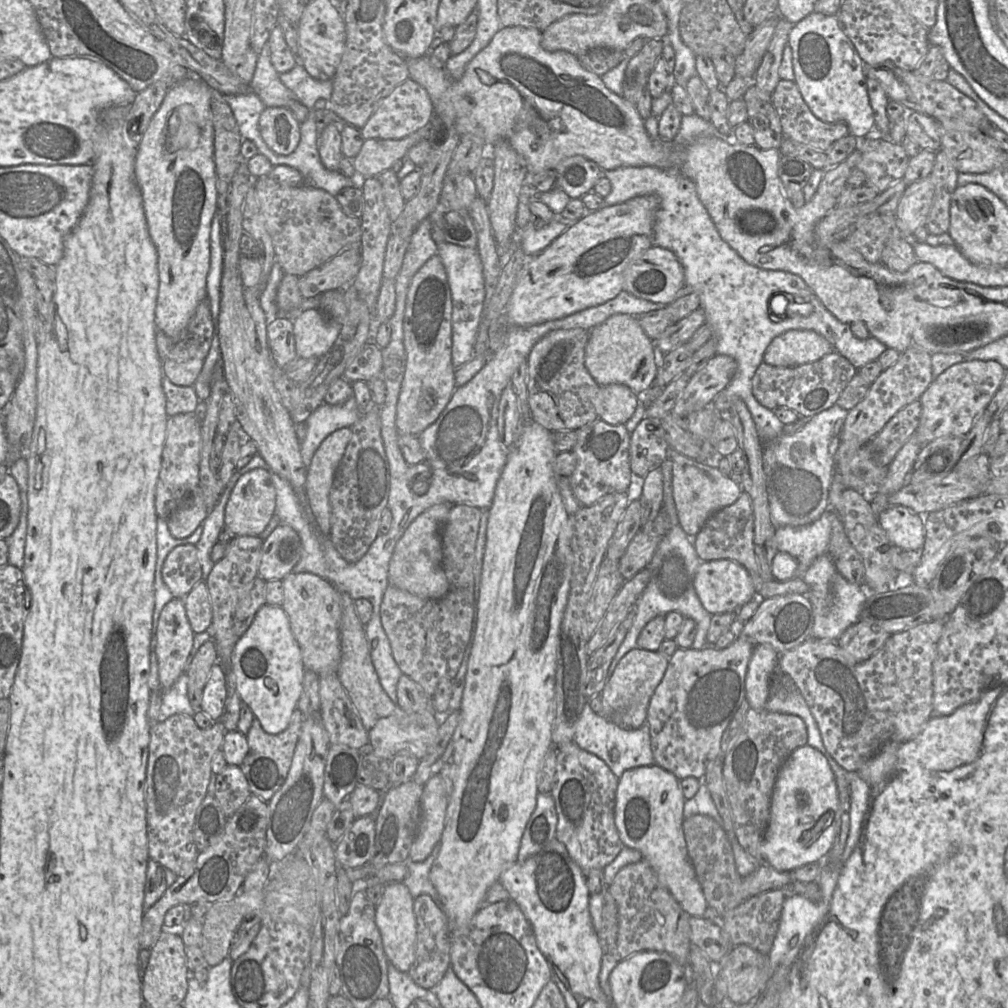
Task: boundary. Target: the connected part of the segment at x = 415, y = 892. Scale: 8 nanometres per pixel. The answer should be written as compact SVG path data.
M439 842L435 844L432 852L424 861L412 862L410 859L405 861L408 872L402 882L414 899L422 894L427 894L440 904L437 890L429 879L432 864L437 858L440 849L441 844Z

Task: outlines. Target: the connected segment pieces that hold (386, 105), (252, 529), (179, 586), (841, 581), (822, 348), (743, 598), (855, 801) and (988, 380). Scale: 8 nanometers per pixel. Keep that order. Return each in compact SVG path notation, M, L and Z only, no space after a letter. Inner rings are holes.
M410 77L397 85L380 103L360 130L362 138L401 139L424 127L433 116L433 104L428 92Z
M256 468L242 475L233 488L225 509L225 526L235 536L259 536L274 515L276 492L271 474Z
M176 546L165 559L162 577L175 599L183 599L199 581L204 581L196 546Z
M829 554L817 557L802 576L809 586L806 595L811 602L814 616L814 625L811 637L837 641L841 634L851 625L860 620L860 613L868 597L868 591L864 585L850 583L841 576Z
M788 330L770 342L763 360L772 366L799 366L817 361L833 350L829 341L813 330Z
M731 559L702 561L694 576L694 588L702 606L711 615L737 612L756 594L748 571Z
M848 772L848 786L850 797L850 826L846 845L841 856L843 864L852 854L860 838L863 820L868 811L870 796L870 786L868 786L868 784L856 772Z
M965 360L956 363L933 379L919 398L922 412L915 431L924 446L941 437L965 437L985 412L1001 385L1006 369L995 360Z

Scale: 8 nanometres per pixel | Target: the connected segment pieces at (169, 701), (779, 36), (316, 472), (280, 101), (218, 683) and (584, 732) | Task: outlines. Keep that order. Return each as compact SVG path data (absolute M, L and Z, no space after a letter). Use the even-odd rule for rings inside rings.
M182 673L170 688L162 690L158 721L165 721L175 714L194 716L195 713L196 710L191 706L188 698L188 676Z
M780 18L762 63L751 80L758 88L760 98L765 101L772 101L772 95L780 81L779 68L793 25L785 18Z
M350 427L340 428L329 434L319 445L307 467L306 495L316 520L316 527L329 536L331 506L329 493L334 475L351 438Z
M267 42L258 55L249 86L265 107L287 107L289 102L297 101L296 95L281 82L279 73L273 67L270 46Z
M215 663L210 671L205 684L201 711L214 721L222 718L225 701L227 698L227 684L225 680L225 668L220 663Z
M588 702L585 704L577 724L574 742L583 750L601 758L618 779L626 770L655 764L651 749L650 729L646 723L638 729L619 726L611 720L596 714ZM612 749L619 751L617 762L614 762L610 757Z

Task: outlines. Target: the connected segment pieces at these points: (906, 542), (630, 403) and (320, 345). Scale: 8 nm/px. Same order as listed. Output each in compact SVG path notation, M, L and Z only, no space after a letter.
M896 505L882 511L877 520L894 545L904 550L922 550L925 541L922 515Z
M619 383L601 385L593 398L598 419L611 425L625 424L638 403L637 393Z
M308 309L294 321L296 353L301 358L320 358L337 339L342 325L319 309Z

